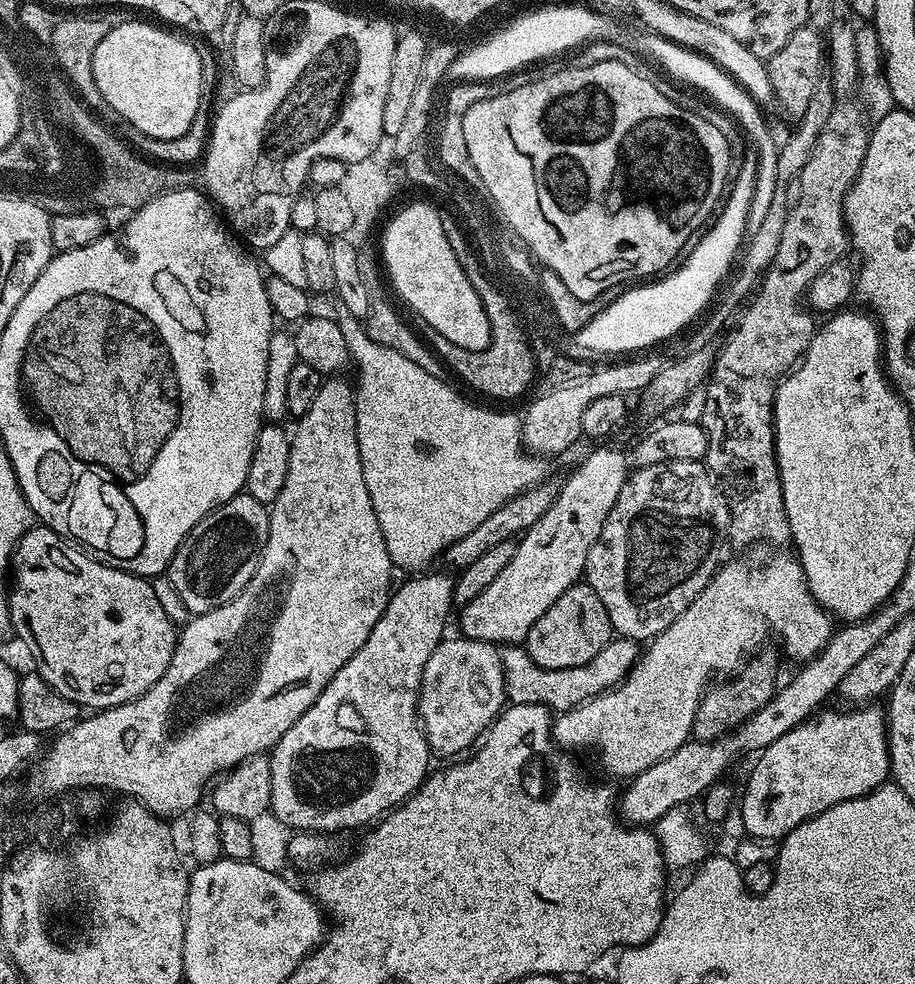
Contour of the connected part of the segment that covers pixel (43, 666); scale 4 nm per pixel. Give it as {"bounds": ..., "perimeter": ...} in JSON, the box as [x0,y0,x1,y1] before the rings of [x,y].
{"bounds":[8,526,178,710],"perimeter":[[[47,526],[32,527],[16,543],[16,551],[12,554],[11,567],[8,609],[12,619],[12,632],[28,647],[28,652],[32,655],[33,662],[36,663],[33,664],[35,671],[39,672],[46,683],[54,686],[54,690],[58,690],[58,694],[70,698],[84,710],[113,708],[146,694],[150,690],[150,686],[154,686],[154,682],[158,682],[158,678],[162,678],[162,674],[166,674],[166,670],[170,666],[170,658],[176,649],[178,628],[177,625],[170,622],[170,618],[166,618],[166,610],[162,610],[162,605],[159,604],[151,583],[145,577],[111,568],[110,565],[97,560],[95,556],[85,552],[73,541],[59,536],[54,529]]]}

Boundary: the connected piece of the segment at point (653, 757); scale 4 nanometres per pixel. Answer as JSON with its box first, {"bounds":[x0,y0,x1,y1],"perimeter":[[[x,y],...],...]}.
{"bounds":[552,546,834,778],"perimeter":[[[752,546],[743,554],[740,554],[737,560],[730,561],[731,559],[729,559],[727,562],[721,563],[716,573],[712,575],[712,581],[702,590],[702,594],[698,594],[698,598],[694,598],[694,602],[690,602],[690,606],[686,606],[686,610],[682,610],[682,614],[678,614],[678,618],[674,618],[674,622],[670,622],[670,626],[666,626],[666,630],[662,630],[662,634],[655,636],[647,647],[641,651],[636,664],[628,672],[628,677],[623,682],[617,684],[616,687],[611,688],[608,692],[598,694],[578,706],[574,706],[574,710],[559,713],[555,717],[552,725],[552,738],[557,745],[564,750],[572,750],[568,748],[589,748],[590,751],[597,752],[600,755],[600,764],[610,775],[631,778],[642,774],[642,770],[650,770],[650,766],[654,766],[654,762],[662,762],[662,758],[674,754],[674,750],[678,750],[683,744],[688,743],[692,736],[692,727],[696,725],[696,711],[700,705],[700,700],[709,685],[713,683],[712,676],[718,675],[719,672],[728,672],[724,674],[739,672],[748,663],[753,653],[761,647],[759,644],[767,636],[777,636],[784,643],[785,653],[783,652],[783,655],[785,657],[788,655],[790,659],[800,660],[799,662],[813,660],[828,645],[828,640],[831,639],[834,633],[834,620],[824,607],[816,601],[814,594],[808,588],[799,559],[791,551],[788,551],[789,553],[784,551],[788,550],[773,550],[768,546]]]}

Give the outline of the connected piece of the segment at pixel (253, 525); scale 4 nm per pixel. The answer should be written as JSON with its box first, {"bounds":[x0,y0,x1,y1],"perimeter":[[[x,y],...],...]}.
{"bounds":[166,494,269,613],"perimeter":[[[241,494],[230,498],[224,504],[217,504],[212,511],[204,515],[198,526],[194,526],[194,530],[190,530],[190,534],[186,534],[174,558],[168,563],[166,574],[170,582],[174,582],[174,590],[178,590],[182,602],[186,602],[189,613],[209,612],[230,602],[244,589],[246,582],[250,582],[260,561],[262,550],[266,546],[268,514],[269,509],[262,502],[258,502],[258,498]]]}

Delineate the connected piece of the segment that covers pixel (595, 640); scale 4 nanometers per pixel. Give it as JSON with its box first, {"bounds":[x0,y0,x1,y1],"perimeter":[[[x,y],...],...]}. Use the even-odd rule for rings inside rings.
{"bounds":[526,582,614,670],"perimeter":[[[578,582],[530,626],[530,634],[526,647],[530,658],[538,662],[538,666],[550,670],[566,670],[570,666],[582,666],[582,662],[590,662],[602,646],[614,639],[610,614],[606,614],[606,606],[602,606],[602,598],[594,594],[587,582]]]}

